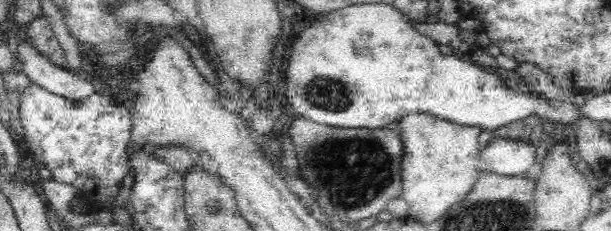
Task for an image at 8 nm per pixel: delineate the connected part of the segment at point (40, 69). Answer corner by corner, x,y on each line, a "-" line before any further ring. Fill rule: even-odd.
21,40
17,49
24,62
23,72
30,82
47,89
53,95
58,95
74,104
80,104
96,93
92,83
72,74
68,69
51,64
45,57
36,53
28,42

